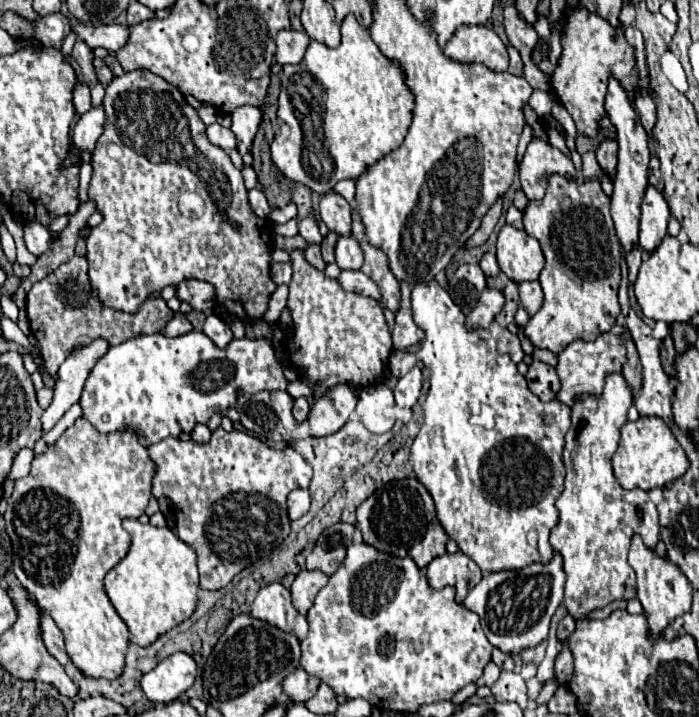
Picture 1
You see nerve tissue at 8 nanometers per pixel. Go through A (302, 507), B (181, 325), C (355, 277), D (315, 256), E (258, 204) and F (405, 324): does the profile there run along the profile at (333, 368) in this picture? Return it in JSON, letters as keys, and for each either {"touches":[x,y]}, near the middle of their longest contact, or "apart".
{"A":"apart","B":"apart","C":{"touches":[356,292]},"D":{"touches":[311,264]},"E":"apart","F":{"touches":[392,340]}}

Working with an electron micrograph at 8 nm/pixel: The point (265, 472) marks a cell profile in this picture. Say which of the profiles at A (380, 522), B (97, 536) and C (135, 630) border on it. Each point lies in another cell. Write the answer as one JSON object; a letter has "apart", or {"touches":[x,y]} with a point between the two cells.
{"A":"apart","B":{"touches":[154,470]},"C":{"touches":[195,554]}}

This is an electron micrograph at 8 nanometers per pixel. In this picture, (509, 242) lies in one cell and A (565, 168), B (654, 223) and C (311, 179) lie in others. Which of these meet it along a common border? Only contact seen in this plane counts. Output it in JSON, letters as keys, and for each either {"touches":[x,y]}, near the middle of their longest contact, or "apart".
{"A":"apart","B":"apart","C":"apart"}

